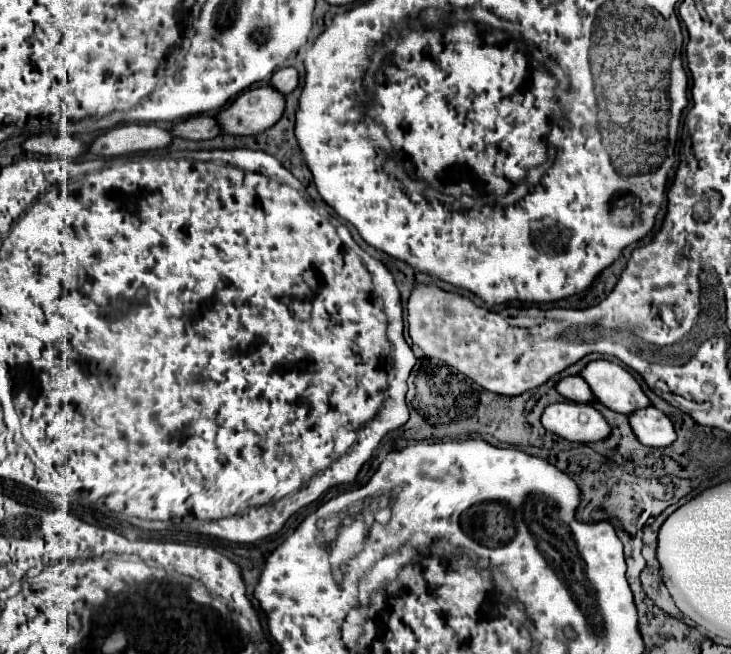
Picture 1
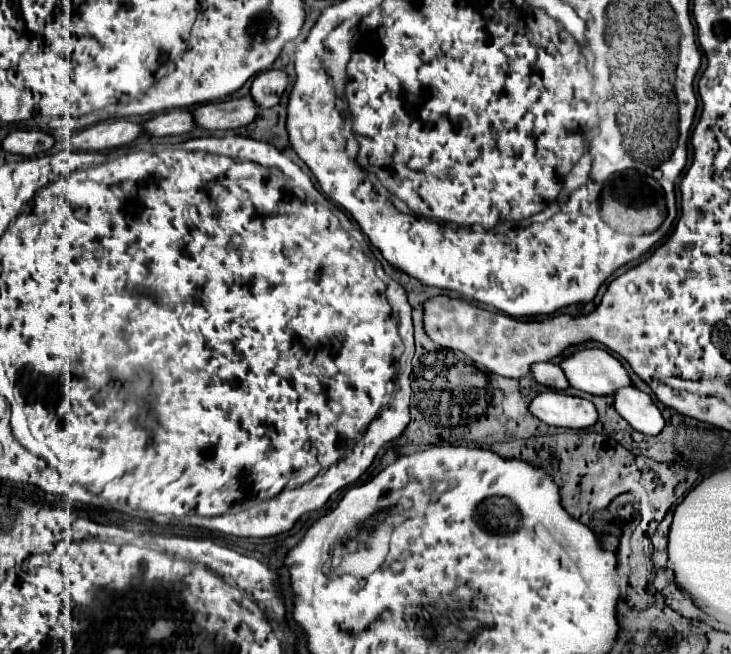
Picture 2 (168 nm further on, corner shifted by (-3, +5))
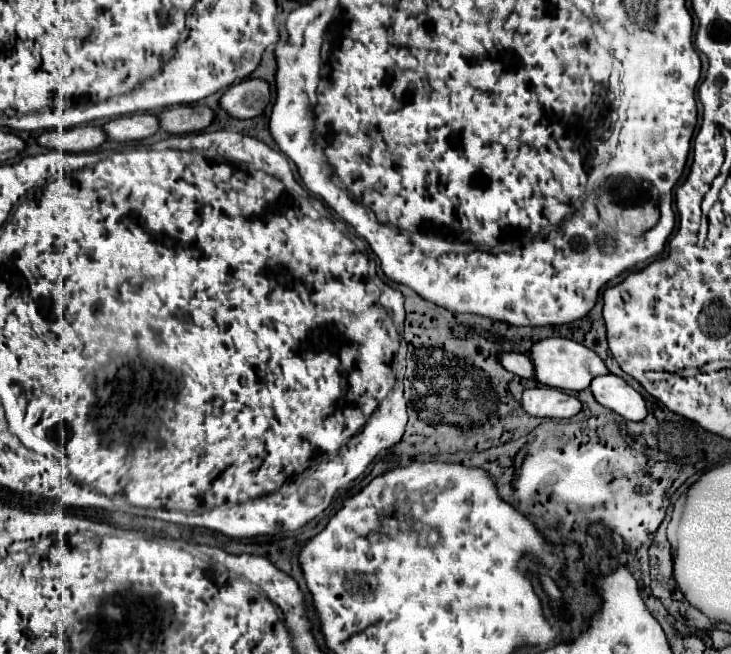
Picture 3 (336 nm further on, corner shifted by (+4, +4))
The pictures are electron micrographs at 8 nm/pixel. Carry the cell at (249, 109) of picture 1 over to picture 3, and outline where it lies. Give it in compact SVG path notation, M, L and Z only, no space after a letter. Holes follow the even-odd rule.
M176 106L164 110L158 118L162 130L170 134L190 134L208 128L214 122L216 114L208 106Z

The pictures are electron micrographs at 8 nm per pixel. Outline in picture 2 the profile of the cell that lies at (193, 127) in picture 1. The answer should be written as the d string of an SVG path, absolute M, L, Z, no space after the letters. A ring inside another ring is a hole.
M175 109L169 113L161 113L153 119L147 119L141 123L143 133L155 135L155 137L165 137L165 135L179 135L187 133L193 129L193 117L189 111Z

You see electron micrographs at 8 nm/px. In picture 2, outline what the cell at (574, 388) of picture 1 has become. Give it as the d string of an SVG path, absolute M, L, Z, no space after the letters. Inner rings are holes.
M543 361L543 363L535 363L533 369L531 369L531 375L535 377L537 383L549 387L549 389L557 389L557 391L563 391L569 387L569 383L565 381L563 373L561 373L561 367L557 363L551 363L551 361Z

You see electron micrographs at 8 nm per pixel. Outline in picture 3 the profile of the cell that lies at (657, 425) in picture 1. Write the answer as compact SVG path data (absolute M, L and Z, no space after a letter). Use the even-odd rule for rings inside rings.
M614 374L594 378L590 390L602 406L610 408L630 422L642 422L648 416L644 398L630 384Z

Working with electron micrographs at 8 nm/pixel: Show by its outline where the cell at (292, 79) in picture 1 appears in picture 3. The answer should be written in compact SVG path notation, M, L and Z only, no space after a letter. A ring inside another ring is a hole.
M250 78L230 86L220 98L220 106L236 118L256 118L270 104L270 84L262 78Z

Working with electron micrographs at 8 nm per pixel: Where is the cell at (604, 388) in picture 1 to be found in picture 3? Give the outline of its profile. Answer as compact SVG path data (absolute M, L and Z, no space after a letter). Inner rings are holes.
M546 338L546 340L536 342L532 346L532 356L530 358L534 362L536 380L540 380L546 386L560 388L560 390L568 390L564 386L572 386L574 388L572 392L580 392L580 390L590 388L592 378L608 374L606 364L602 362L602 358L594 350L582 346L574 340L566 340L566 338Z

